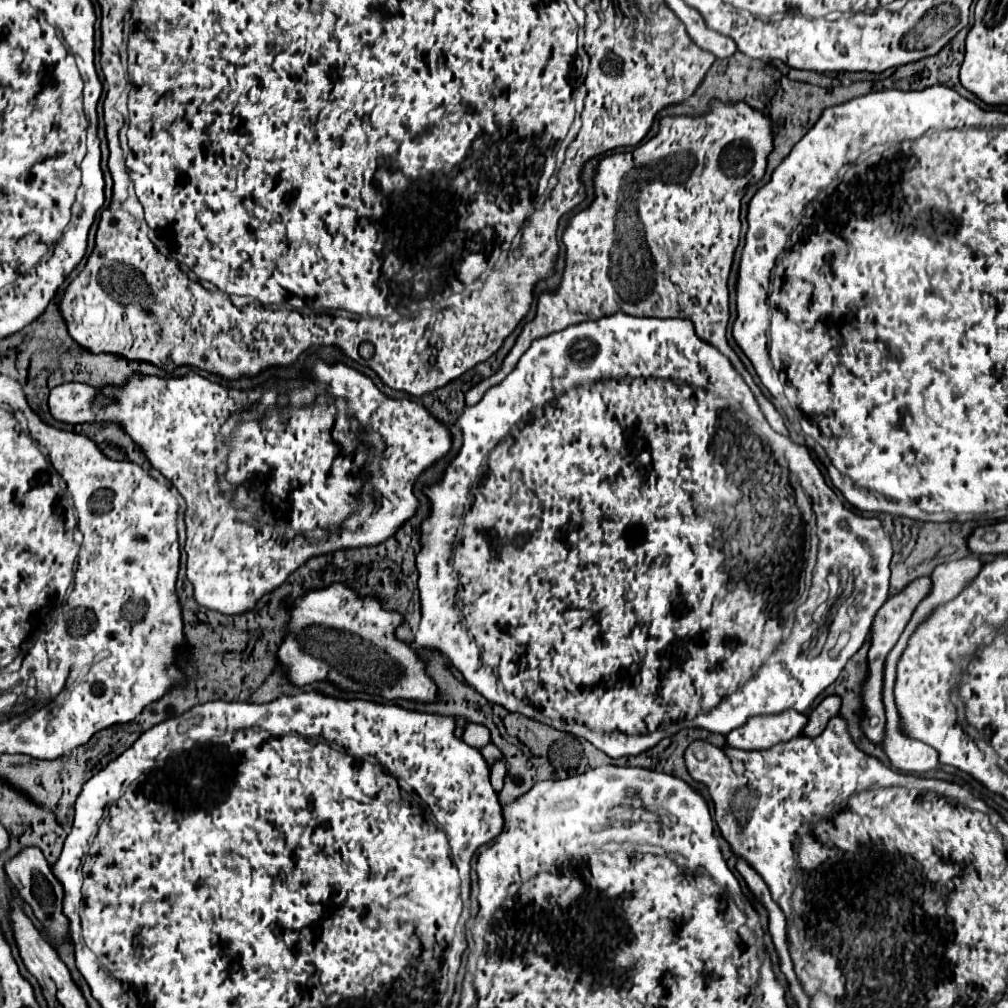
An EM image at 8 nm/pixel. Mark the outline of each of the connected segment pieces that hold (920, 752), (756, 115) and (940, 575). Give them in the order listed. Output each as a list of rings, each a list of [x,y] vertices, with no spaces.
[[[894,689],[884,691],[884,705],[886,705],[886,741],[882,743],[886,755],[890,757],[892,767],[906,771],[906,773],[924,773],[936,769],[938,753],[930,749],[926,743],[918,743],[902,731],[898,731],[898,707],[894,703]]]
[[[718,99],[710,101],[710,111],[698,117],[662,117],[660,129],[650,141],[630,151],[612,153],[600,159],[598,175],[594,179],[596,197],[586,209],[582,209],[568,221],[562,235],[562,241],[566,245],[566,267],[558,289],[544,291],[538,297],[538,311],[534,319],[522,327],[514,347],[502,361],[502,367],[466,393],[466,405],[478,403],[492,385],[500,383],[514,369],[514,365],[534,339],[562,331],[568,325],[576,325],[588,319],[600,319],[604,315],[622,311],[636,317],[690,319],[696,327],[698,337],[726,355],[734,369],[744,377],[772,429],[788,435],[782,415],[762,395],[758,385],[752,381],[752,375],[746,371],[726,339],[726,325],[730,319],[728,277],[740,237],[740,201],[746,193],[746,187],[750,183],[758,183],[764,177],[768,155],[774,149],[772,145],[774,121],[770,117],[762,115],[762,111],[752,111],[748,103],[722,103]]]
[[[964,557],[958,561],[938,565],[934,569],[934,573],[930,575],[932,591],[916,607],[910,623],[904,629],[904,635],[910,637],[914,633],[914,627],[918,627],[918,623],[922,623],[922,619],[926,615],[930,615],[930,611],[934,611],[934,607],[940,607],[942,603],[948,603],[950,599],[954,599],[954,595],[958,595],[958,591],[962,591],[962,587],[966,587],[970,583],[970,579],[974,575],[978,575],[980,569],[982,569],[982,563],[976,557]]]

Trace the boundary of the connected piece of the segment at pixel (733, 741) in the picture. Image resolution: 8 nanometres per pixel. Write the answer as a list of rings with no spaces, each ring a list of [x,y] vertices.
[[[784,711],[778,715],[754,717],[744,727],[738,727],[726,735],[726,739],[728,745],[736,749],[770,749],[776,743],[802,735],[806,723],[806,715],[798,715],[798,711]]]

